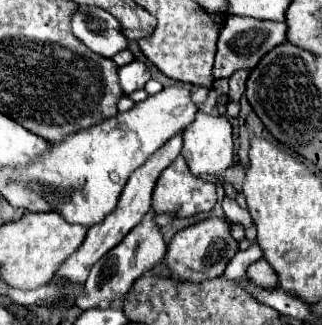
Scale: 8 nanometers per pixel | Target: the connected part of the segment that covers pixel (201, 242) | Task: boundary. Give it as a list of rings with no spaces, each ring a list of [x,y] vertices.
[[[210,217],[178,231],[168,243],[168,251],[164,259],[166,259],[166,267],[170,267],[172,277],[198,283],[198,281],[220,277],[228,261],[236,255],[236,251],[238,251],[238,241],[230,235],[230,223],[224,219]]]

